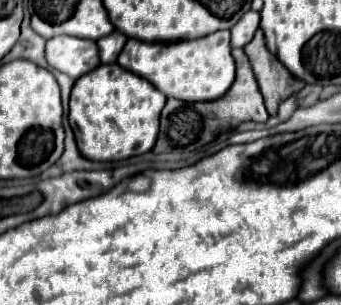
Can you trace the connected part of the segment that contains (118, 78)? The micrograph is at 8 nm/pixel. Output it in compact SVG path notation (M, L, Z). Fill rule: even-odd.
M99 65L79 77L71 91L69 125L75 133L77 147L91 161L121 161L147 153L159 133L159 115L167 97L147 79L125 71L121 65Z

